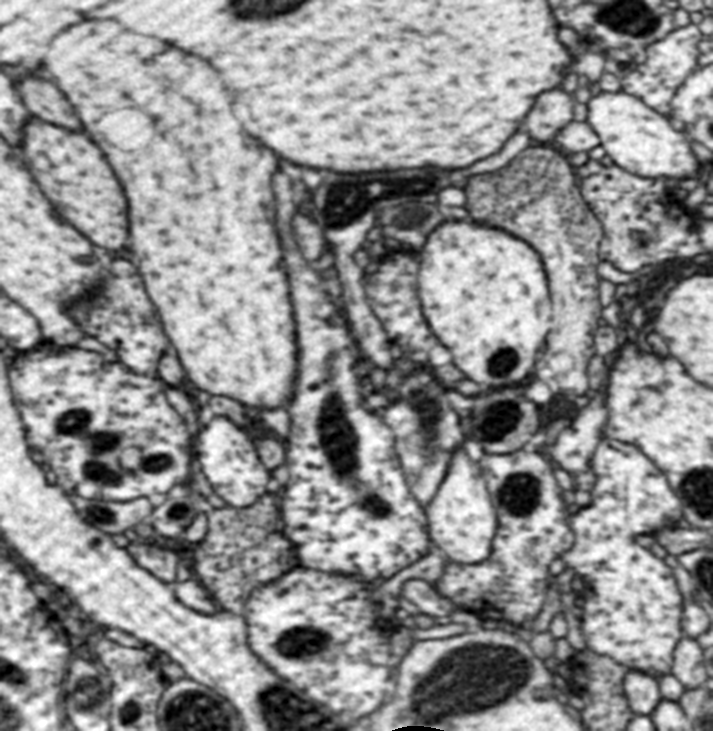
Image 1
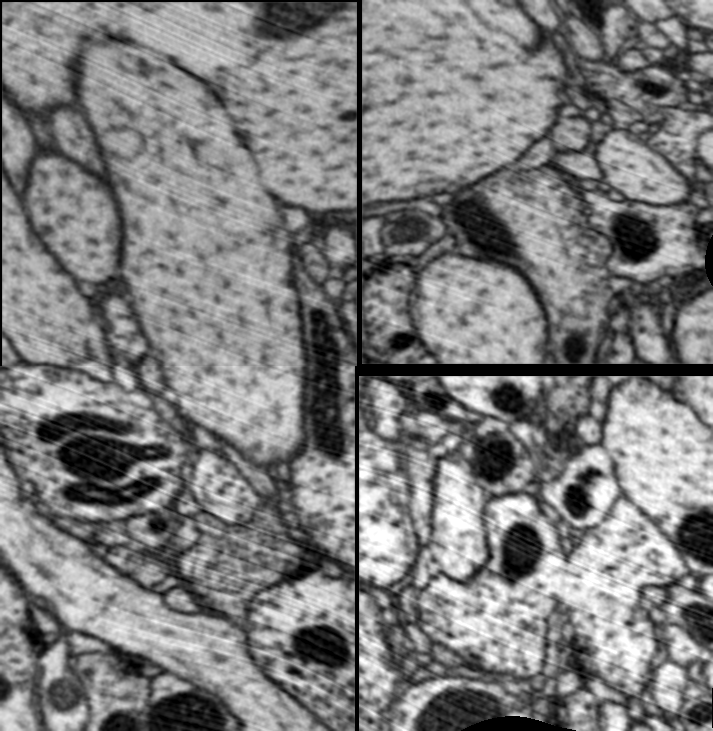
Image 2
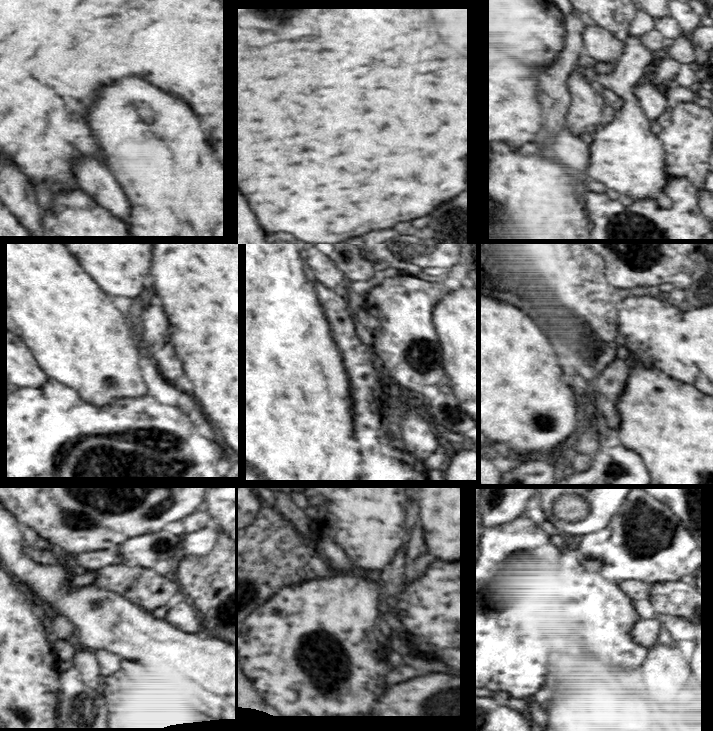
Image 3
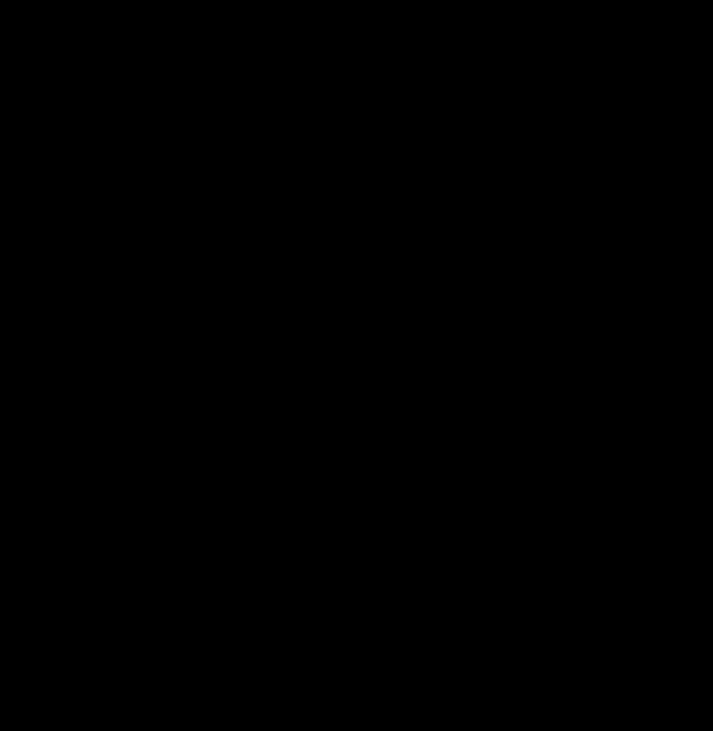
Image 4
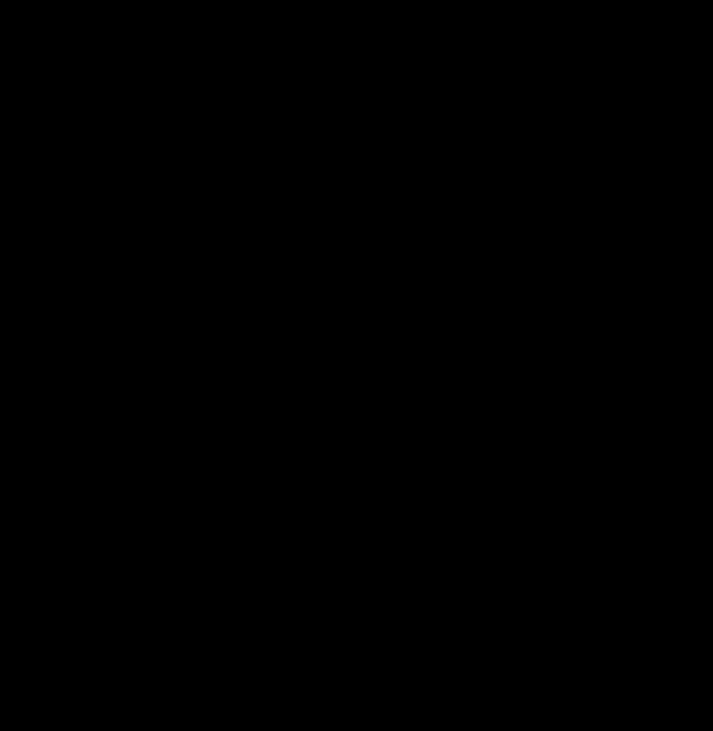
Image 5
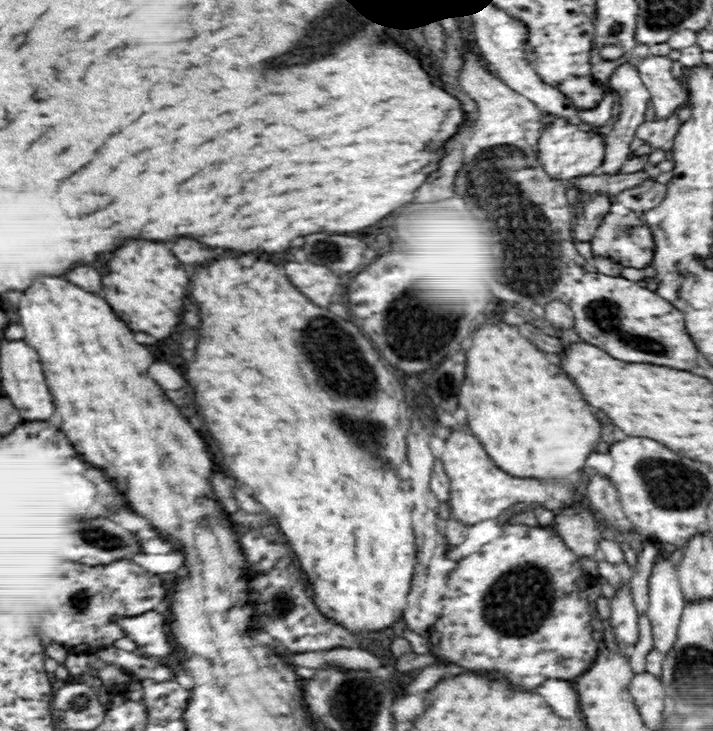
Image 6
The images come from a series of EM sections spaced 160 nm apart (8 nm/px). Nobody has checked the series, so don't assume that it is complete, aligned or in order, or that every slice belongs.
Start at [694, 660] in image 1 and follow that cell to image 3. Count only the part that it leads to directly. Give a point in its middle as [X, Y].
[665, 669]

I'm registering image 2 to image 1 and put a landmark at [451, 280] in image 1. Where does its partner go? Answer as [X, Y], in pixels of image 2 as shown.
[436, 293]

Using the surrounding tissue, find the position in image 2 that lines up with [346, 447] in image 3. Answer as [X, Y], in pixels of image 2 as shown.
[317, 437]

